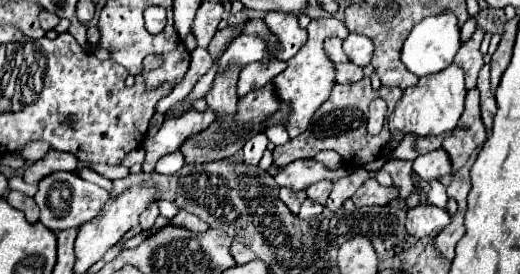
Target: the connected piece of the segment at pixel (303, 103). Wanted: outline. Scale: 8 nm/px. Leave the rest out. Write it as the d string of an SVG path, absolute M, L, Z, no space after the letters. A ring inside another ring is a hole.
M328 16L328 18L318 18L318 20L312 20L310 26L308 26L308 42L302 46L302 50L288 60L288 66L284 72L280 72L276 78L274 78L274 86L276 86L276 92L280 96L280 100L288 100L292 104L292 114L288 118L288 124L286 124L286 130L290 134L290 138L302 134L308 124L310 124L310 118L314 116L314 112L322 106L322 102L326 102L326 98L330 98L330 90L334 88L334 62L330 60L330 56L326 54L324 50L324 40L326 38L346 38L350 32L346 30L346 24L334 16Z

